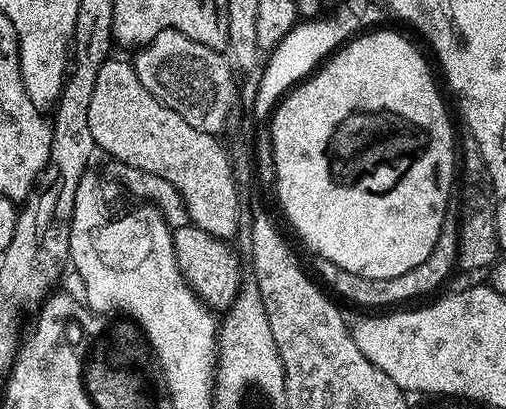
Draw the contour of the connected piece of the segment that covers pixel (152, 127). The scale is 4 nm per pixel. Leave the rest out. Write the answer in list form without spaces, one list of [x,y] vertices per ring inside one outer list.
[[[111,57],[100,69],[96,89],[92,89],[92,101],[88,105],[88,129],[92,129],[95,148],[99,152],[107,151],[111,160],[156,173],[156,177],[164,177],[164,181],[172,181],[172,185],[180,191],[180,197],[184,197],[193,226],[223,241],[233,240],[238,234],[239,186],[234,179],[234,164],[227,148],[222,148],[213,134],[192,128],[178,113],[166,108],[142,87],[140,77],[129,62]]]

